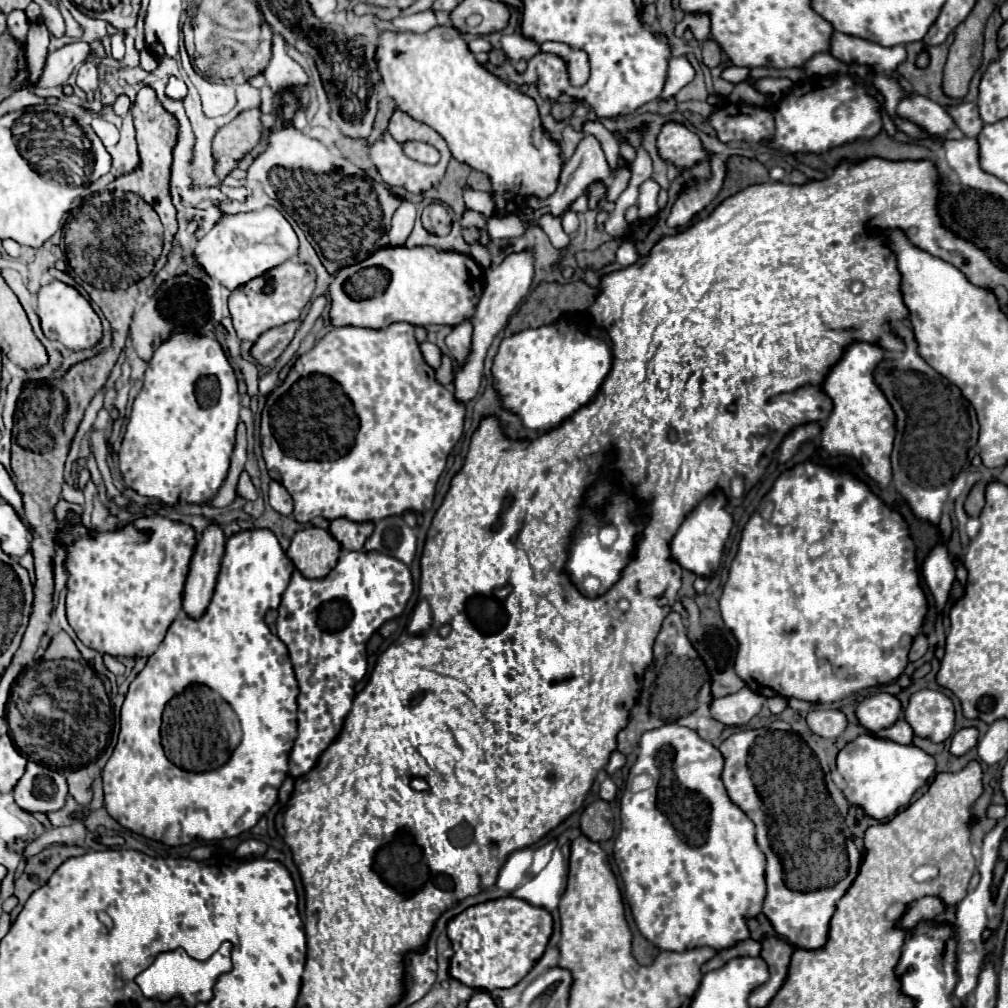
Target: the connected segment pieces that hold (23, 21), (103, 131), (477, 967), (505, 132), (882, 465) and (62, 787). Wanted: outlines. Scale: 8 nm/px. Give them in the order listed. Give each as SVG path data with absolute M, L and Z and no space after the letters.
M12 11L8 15L8 31L14 35L14 39L18 39L18 43L24 43L28 27L30 27L30 21L24 11Z
M102 117L92 119L92 129L96 131L96 135L102 139L102 143L106 147L112 147L119 141L119 130L112 123L108 123L106 119L102 119Z
M512 895L468 907L448 925L448 937L456 951L450 975L468 987L484 991L514 987L544 955L552 927L552 915L546 909Z
M432 27L426 33L382 31L378 35L374 61L378 65L384 89L404 113L436 129L446 139L454 159L490 175L492 197L496 201L498 215L518 213L526 205L526 199L530 195L550 197L556 191L564 161L560 157L558 143L552 141L542 129L534 99L522 95L518 89L512 89L508 83L498 79L484 65L480 65L468 49L468 43L460 35L460 31L448 27L446 37L442 35L442 27Z
M852 343L828 373L824 391L834 401L834 409L822 425L822 455L850 455L862 463L864 471L880 487L886 487L892 479L890 453L896 435L896 415L882 389L874 383L874 369L882 359L882 347L872 343Z
M28 761L26 773L14 787L14 799L24 811L58 811L64 807L68 797L68 783L60 771Z

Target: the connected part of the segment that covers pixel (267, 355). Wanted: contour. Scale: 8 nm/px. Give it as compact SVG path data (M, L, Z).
M300 319L296 321L288 321L280 327L274 327L270 331L266 331L252 347L252 357L260 363L260 365L272 365L280 353L286 349L286 345L292 341L294 331L300 327Z

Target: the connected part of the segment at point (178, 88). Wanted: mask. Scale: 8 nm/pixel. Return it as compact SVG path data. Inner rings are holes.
M174 75L168 77L168 85L166 85L166 95L172 99L184 99L186 97L186 83Z

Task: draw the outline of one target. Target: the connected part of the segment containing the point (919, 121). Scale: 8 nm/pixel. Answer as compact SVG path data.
M918 93L904 95L896 107L896 115L916 123L924 133L930 135L942 135L954 127L954 121L950 115L946 115L944 107Z

